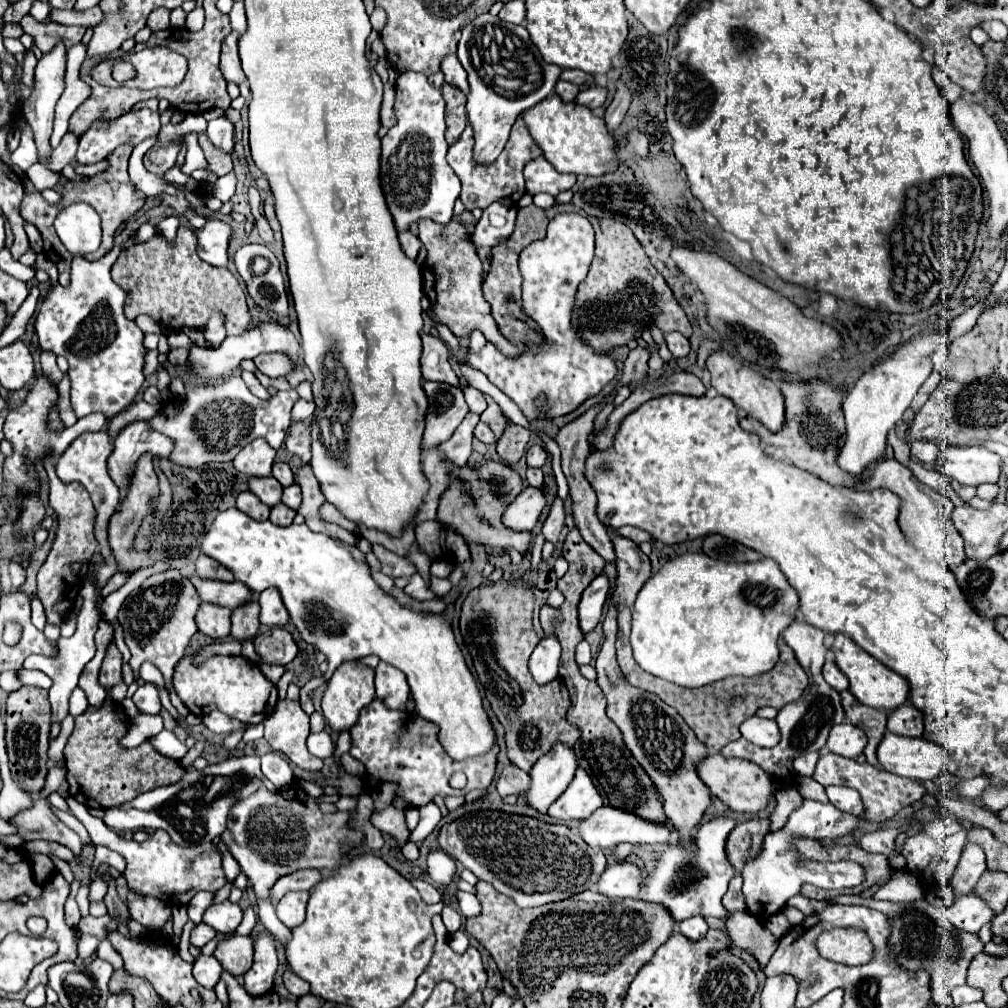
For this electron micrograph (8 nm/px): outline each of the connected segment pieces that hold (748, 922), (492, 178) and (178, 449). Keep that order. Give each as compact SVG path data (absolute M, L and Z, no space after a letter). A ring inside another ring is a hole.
M733 912L725 920L727 934L737 948L747 950L765 968L773 952L777 950L777 938L767 930L765 924L749 916L747 912Z
M519 116L513 130L511 130L511 136L507 140L507 146L505 146L503 154L491 166L479 166L473 160L473 130L471 130L471 124L467 124L461 138L449 148L447 162L453 168L453 172L457 174L457 178L461 180L461 200L463 200L465 208L473 210L473 208L487 208L491 202L501 202L501 204L509 204L509 206L517 204L519 198L525 194L523 166L529 160L537 158L539 154L541 154L539 146L531 138L523 118Z
M231 374L217 384L185 384L185 398L181 402L161 402L161 410L147 420L147 424L175 442L169 460L177 466L199 468L211 462L233 462L239 450L255 438L265 438L271 448L281 448L285 442L291 408L299 394L295 390L277 392L269 402L259 400L249 392L239 374Z

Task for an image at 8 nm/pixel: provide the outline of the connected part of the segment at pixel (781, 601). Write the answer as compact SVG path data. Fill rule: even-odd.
M683 554L683 556L677 556L675 560L669 560L657 574L653 574L645 582L645 586L639 590L637 602L633 602L633 606L631 606L631 636L629 638L631 638L631 646L633 646L633 656L645 672L649 672L657 678L663 678L663 680L669 680L683 688L699 688L699 686L705 686L705 684L729 678L729 676L751 678L753 674L763 674L777 664L777 660L779 660L777 638L791 624L791 618L795 618L797 606L799 606L797 592L789 586L785 574L779 570L777 562L771 558L761 558L759 562L749 562L749 564L735 564L735 562L713 560L705 554Z

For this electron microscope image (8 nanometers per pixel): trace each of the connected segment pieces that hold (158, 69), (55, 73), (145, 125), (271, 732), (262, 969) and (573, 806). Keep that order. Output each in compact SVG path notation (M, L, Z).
M163 46L145 48L141 52L129 52L125 58L137 68L137 78L129 86L138 89L179 86L187 74L187 60Z
M57 42L53 50L45 52L37 66L35 66L35 86L31 96L23 102L23 114L29 122L29 126L35 132L35 142L37 142L37 150L39 150L39 162L45 162L51 154L51 146L49 146L49 136L53 130L53 112L55 112L55 104L61 98L63 90L65 90L65 68L67 68L67 50L63 46L63 42Z
M149 108L131 110L113 122L95 122L81 138L79 150L75 156L77 164L95 164L101 162L115 146L131 142L139 144L141 140L159 134L159 114Z
M279 700L275 708L277 710L263 722L265 740L275 752L283 752L299 768L311 772L321 770L323 760L315 758L305 744L309 736L309 716L303 712L299 700Z
M261 932L255 938L255 962L245 972L243 988L251 996L267 994L273 988L273 976L277 972L277 950L271 934Z
M577 770L573 782L567 786L567 790L551 804L549 816L561 822L571 820L585 820L603 806L603 798L595 790L589 774L585 770Z

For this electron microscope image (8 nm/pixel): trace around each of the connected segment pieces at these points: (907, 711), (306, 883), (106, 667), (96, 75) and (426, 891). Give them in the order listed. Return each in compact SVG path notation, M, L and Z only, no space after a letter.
M903 704L889 714L887 730L899 736L919 738L923 736L923 712L919 712L911 704Z
M297 870L293 874L287 874L287 876L279 878L275 882L275 886L271 888L271 902L277 904L287 892L293 892L293 890L311 892L319 880L321 880L319 870Z
M111 642L111 646L107 648L107 654L103 658L101 670L99 670L99 684L103 688L109 688L109 686L121 682L121 664L123 664L123 656L121 656L119 648L115 646L115 642Z
M111 58L101 60L101 62L91 70L93 80L99 82L99 84L103 84L103 86L117 86L117 82L111 78L111 66L113 66L113 60L111 60Z
M413 878L411 882L413 882L413 886L419 890L421 898L423 898L427 904L437 904L437 902L441 902L441 894L439 894L439 890L437 890L433 884L429 884L429 882L421 880L421 878Z

